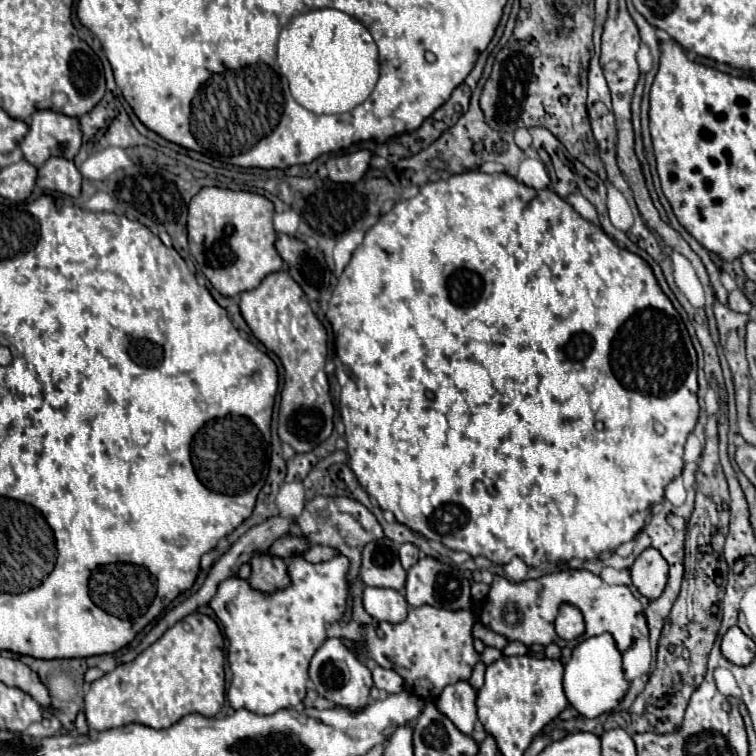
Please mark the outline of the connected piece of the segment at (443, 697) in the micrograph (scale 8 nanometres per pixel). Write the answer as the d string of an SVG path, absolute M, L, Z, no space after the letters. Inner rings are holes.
M461 681L461 683L453 683L453 685L445 687L443 693L439 695L439 699L435 701L435 705L445 717L449 717L453 721L453 725L461 733L471 735L473 725L477 721L475 697L477 697L475 689L467 681Z

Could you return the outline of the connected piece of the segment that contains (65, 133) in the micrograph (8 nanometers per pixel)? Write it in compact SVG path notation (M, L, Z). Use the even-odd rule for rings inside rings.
M39 109L31 115L29 133L21 141L23 159L41 167L49 157L73 159L81 147L81 129L75 117Z

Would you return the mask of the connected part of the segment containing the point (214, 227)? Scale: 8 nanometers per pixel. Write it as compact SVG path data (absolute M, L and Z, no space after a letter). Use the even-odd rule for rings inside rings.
M203 187L189 203L189 249L203 275L221 293L235 297L255 289L269 273L283 269L281 257L273 247L273 203L257 193Z

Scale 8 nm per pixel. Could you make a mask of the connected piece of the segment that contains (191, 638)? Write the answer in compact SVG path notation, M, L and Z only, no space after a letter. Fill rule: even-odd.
M201 613L187 615L169 627L153 645L149 645L133 661L117 665L111 673L105 673L101 679L91 683L89 693L85 695L85 715L87 723L95 731L107 731L115 727L125 727L129 723L141 723L153 729L167 729L175 725L181 717L189 713L201 713L215 717L225 701L225 653L223 653L223 635L217 623Z

